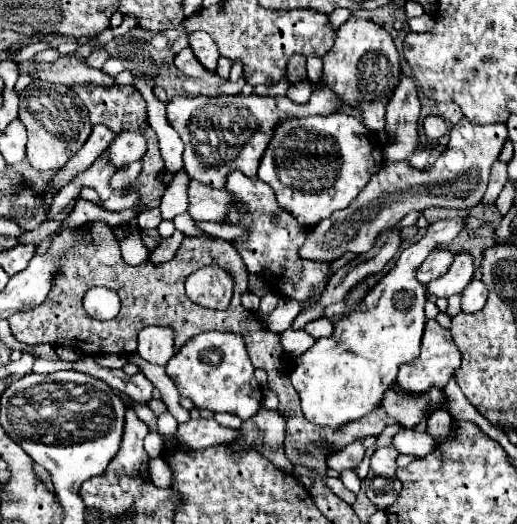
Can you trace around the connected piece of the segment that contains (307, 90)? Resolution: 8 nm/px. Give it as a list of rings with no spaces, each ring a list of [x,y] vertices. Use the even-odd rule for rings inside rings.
[[[307,79],[297,84],[291,83],[291,87],[289,87],[289,91],[287,91],[287,97],[289,97],[291,101],[295,101],[295,103],[305,104],[314,90],[313,87],[314,86],[308,82]]]

